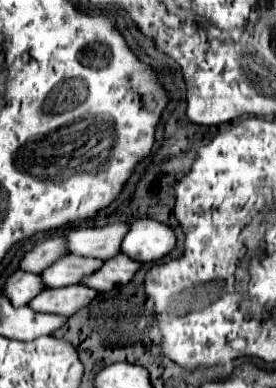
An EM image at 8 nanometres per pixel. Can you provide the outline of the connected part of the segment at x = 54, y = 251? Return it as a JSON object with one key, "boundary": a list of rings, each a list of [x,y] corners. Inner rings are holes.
{"boundary":[[[51,235],[45,241],[35,243],[35,247],[25,253],[25,257],[19,263],[19,269],[39,273],[39,269],[45,269],[45,265],[51,265],[51,261],[59,259],[67,249],[63,249],[63,239],[59,235]]]}

